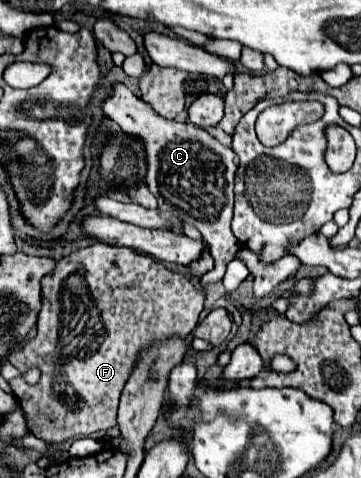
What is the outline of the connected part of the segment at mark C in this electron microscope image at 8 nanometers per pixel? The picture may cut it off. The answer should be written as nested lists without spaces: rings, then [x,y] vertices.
[[[113,83],[111,95],[101,103],[103,113],[115,121],[125,133],[139,137],[147,151],[147,187],[159,201],[161,213],[191,223],[199,229],[203,239],[211,245],[215,269],[199,279],[201,289],[217,283],[225,275],[227,263],[239,251],[239,241],[231,231],[233,217],[233,177],[235,177],[235,151],[219,143],[205,129],[193,123],[163,119],[143,99],[131,93],[123,83]]]

